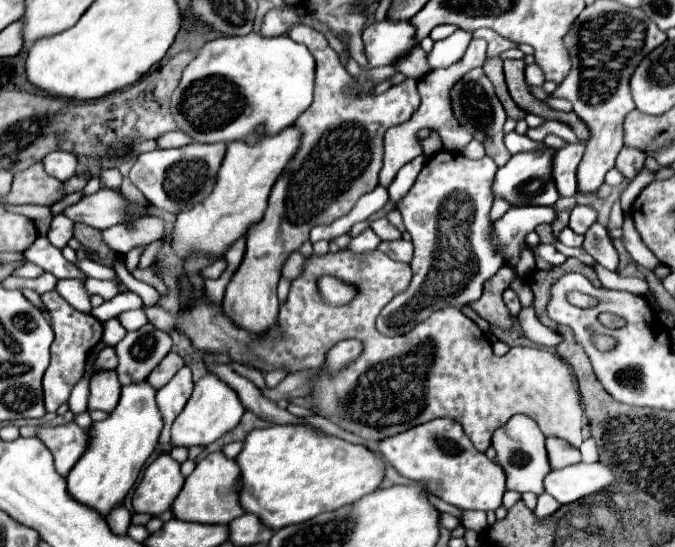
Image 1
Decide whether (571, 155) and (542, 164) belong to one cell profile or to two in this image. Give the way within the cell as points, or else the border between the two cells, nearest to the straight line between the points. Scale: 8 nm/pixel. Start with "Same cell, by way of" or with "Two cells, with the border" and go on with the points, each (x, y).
Two cells, with the border (555, 150), (552, 158), (552, 178), (554, 179), (556, 190), (558, 190), (558, 194), (561, 197)

